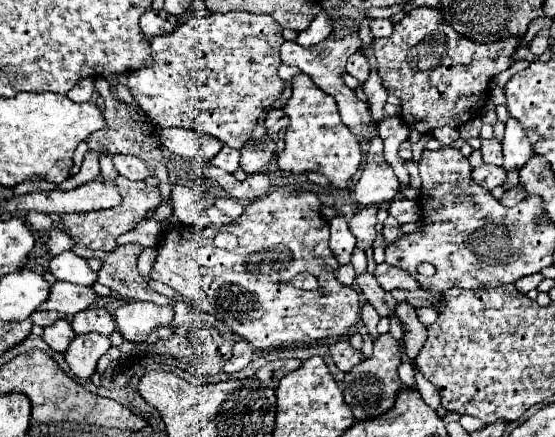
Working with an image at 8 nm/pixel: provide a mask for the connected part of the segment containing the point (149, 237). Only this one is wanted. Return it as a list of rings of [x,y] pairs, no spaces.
[[[144,219],[133,229],[133,232],[121,234],[117,238],[117,244],[123,246],[123,244],[133,242],[141,244],[144,247],[154,247],[159,241],[161,232],[162,227],[160,223],[154,219]]]

